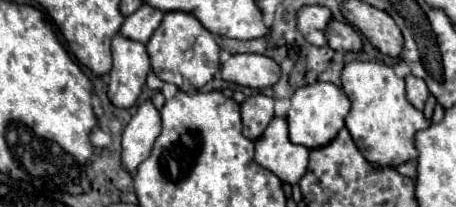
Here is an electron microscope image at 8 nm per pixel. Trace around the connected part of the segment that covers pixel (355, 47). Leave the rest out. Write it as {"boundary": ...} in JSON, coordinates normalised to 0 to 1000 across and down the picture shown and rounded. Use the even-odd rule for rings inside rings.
{"boundary":[[[728,92],[728,111],[724,111],[724,130],[715,150],[715,188],[719,188],[719,217],[732,246],[776,246],[776,256],[785,256],[794,237],[789,159],[781,159],[772,121],[737,101],[737,92]]]}

